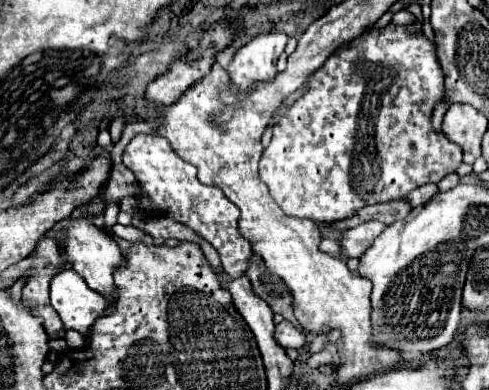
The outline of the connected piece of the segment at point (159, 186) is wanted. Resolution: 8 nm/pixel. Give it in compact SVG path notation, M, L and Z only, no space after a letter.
M155 134L133 136L133 140L127 144L123 152L123 164L137 176L137 180L153 200L157 216L169 216L193 228L219 252L223 270L229 276L233 278L243 276L247 268L247 258L251 256L251 246L239 234L237 206L231 200L227 200L227 196L219 188L201 184L197 180L197 168L185 162L183 158L179 158L179 154L171 148L167 139Z

